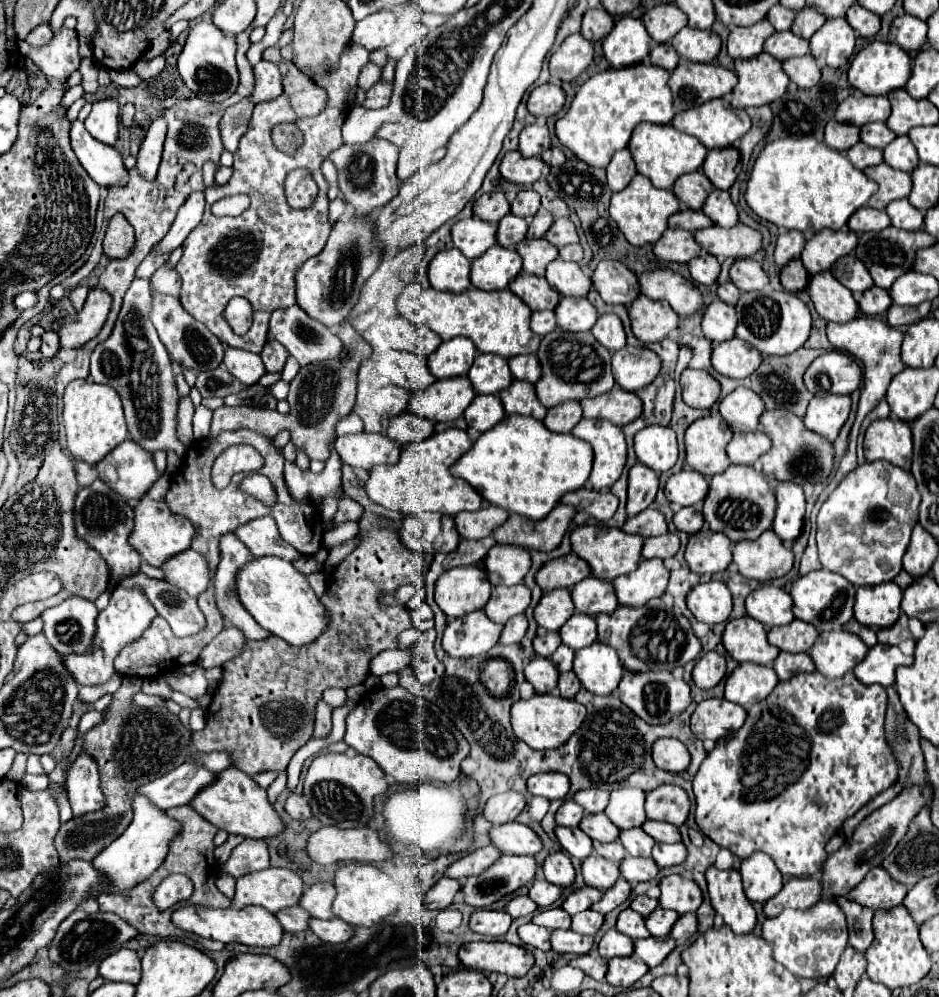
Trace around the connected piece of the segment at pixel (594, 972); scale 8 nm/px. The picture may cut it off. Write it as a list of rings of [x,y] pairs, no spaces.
[[[596,953],[580,955],[580,957],[572,959],[570,965],[582,969],[588,977],[592,977],[592,979],[596,979],[596,981],[602,981],[604,975],[606,975],[606,971],[608,971],[608,963],[606,963],[602,957],[598,957]]]

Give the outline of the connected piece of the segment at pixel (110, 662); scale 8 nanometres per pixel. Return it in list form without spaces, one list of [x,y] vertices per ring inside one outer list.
[[[118,585],[112,591],[108,607],[98,615],[98,631],[96,631],[92,653],[64,657],[64,663],[68,665],[70,673],[74,673],[76,681],[80,681],[80,685],[106,683],[114,675],[114,657],[120,653],[124,645],[138,639],[150,627],[156,615],[158,615],[156,609],[152,607],[152,603],[148,601],[148,597],[144,595],[140,587],[120,587]]]

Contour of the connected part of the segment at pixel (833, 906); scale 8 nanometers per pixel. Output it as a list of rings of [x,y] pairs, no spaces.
[[[820,901],[804,911],[786,909],[762,925],[762,937],[772,945],[774,959],[782,963],[796,977],[828,977],[834,973],[842,951],[848,945],[848,927],[842,907],[836,901]]]

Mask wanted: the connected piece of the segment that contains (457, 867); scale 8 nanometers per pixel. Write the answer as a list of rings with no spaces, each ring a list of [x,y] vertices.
[[[488,845],[488,847],[482,847],[482,849],[476,849],[474,853],[462,857],[460,861],[456,861],[454,865],[450,865],[446,869],[446,875],[448,877],[454,877],[458,881],[466,881],[468,877],[474,877],[474,875],[480,875],[482,871],[486,871],[490,865],[494,865],[498,859],[502,857],[502,851],[494,845]]]

